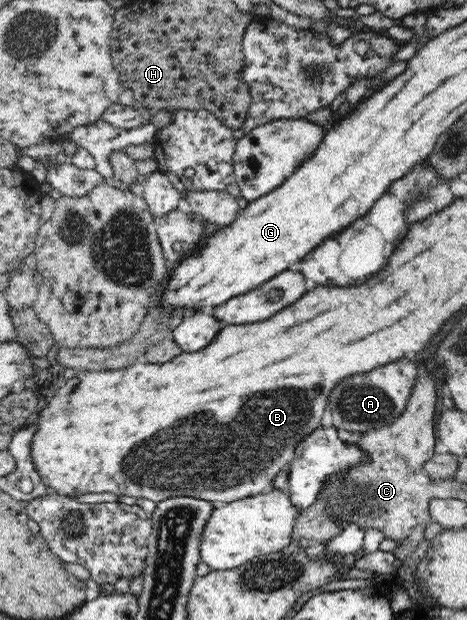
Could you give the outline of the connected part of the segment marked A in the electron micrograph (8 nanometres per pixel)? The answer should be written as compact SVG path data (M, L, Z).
M404 356L396 362L377 366L365 373L350 375L337 382L327 398L327 408L332 416L333 426L347 431L379 429L394 422L408 402L416 382L418 366L412 356Z

